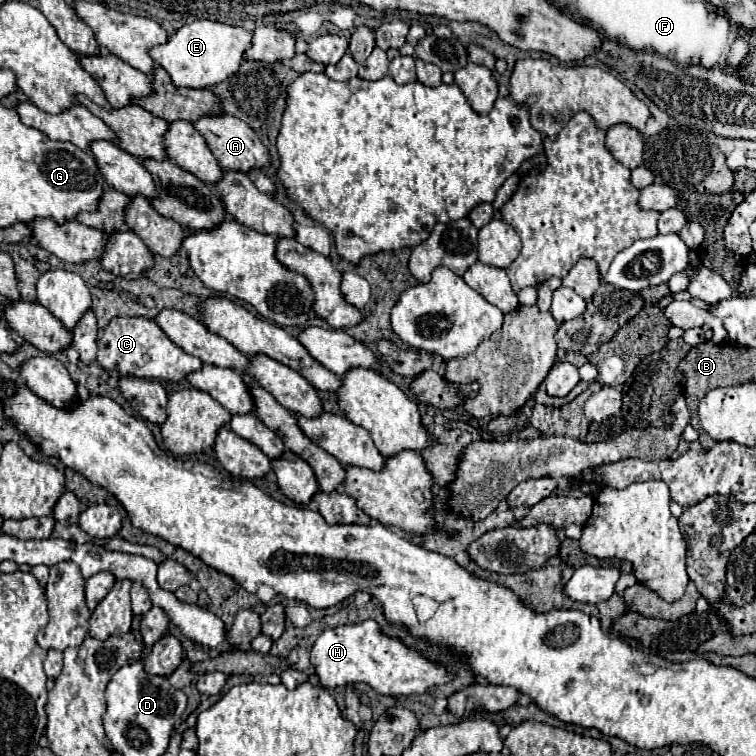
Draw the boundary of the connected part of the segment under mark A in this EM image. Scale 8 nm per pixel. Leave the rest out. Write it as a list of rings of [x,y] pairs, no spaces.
[[[211,114],[211,116],[201,116],[201,118],[193,120],[191,124],[205,138],[209,150],[213,152],[213,156],[221,168],[247,172],[251,168],[263,168],[269,164],[267,148],[261,144],[257,134],[249,126],[245,126],[245,122],[241,122],[239,118],[233,118],[231,114]]]

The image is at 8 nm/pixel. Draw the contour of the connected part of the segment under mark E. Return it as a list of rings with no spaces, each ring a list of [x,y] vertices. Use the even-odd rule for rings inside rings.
[[[195,20],[191,24],[181,26],[175,34],[171,34],[165,44],[153,46],[149,50],[149,56],[167,70],[175,86],[211,88],[237,72],[237,66],[241,64],[249,44],[251,34],[243,28],[211,20]]]

